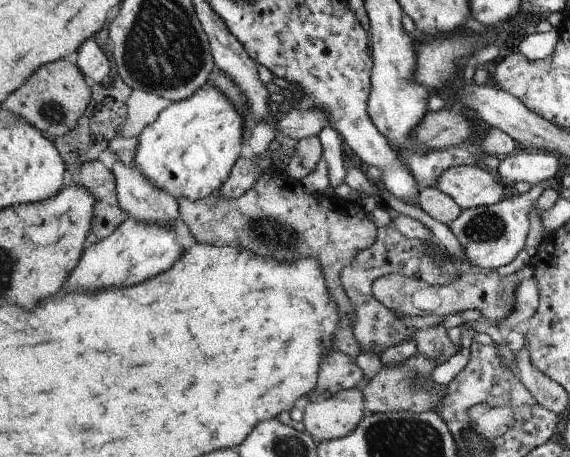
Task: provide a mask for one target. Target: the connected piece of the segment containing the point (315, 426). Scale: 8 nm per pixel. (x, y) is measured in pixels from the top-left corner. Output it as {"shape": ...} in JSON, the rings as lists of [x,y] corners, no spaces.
{"shape":[[[352,388],[327,399],[309,401],[303,414],[303,424],[312,437],[333,440],[356,430],[366,414],[364,391]]]}

